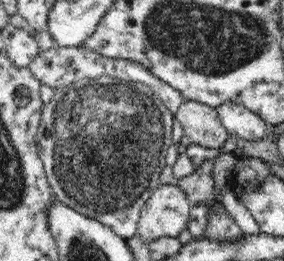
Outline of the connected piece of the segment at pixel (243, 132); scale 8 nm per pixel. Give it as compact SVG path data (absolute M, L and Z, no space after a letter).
M224 103L215 108L224 128L240 142L262 140L268 125L252 111L236 103Z

